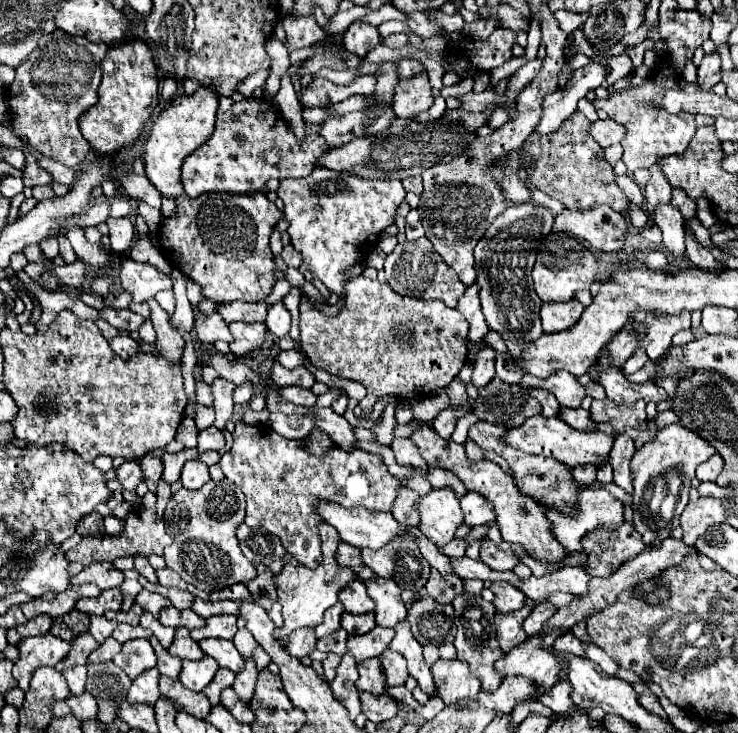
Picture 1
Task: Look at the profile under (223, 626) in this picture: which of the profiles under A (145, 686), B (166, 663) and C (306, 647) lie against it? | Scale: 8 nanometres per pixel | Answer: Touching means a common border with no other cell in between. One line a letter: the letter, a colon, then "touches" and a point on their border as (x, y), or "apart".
A: apart
B: apart
C: apart

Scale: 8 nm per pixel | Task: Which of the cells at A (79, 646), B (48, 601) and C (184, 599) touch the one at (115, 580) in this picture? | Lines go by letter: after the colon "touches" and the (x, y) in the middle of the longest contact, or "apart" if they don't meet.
A: apart
B: touches (88, 582)
C: apart

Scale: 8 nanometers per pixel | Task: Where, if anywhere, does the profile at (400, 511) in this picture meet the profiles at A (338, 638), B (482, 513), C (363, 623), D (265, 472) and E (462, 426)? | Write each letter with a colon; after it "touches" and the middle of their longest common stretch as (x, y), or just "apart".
A: apart
B: apart
C: apart
D: touches (394, 498)
E: apart

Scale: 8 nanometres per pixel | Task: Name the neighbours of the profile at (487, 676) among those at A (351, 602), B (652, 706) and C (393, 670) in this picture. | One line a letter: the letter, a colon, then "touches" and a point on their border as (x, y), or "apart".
A: apart
B: apart
C: apart

